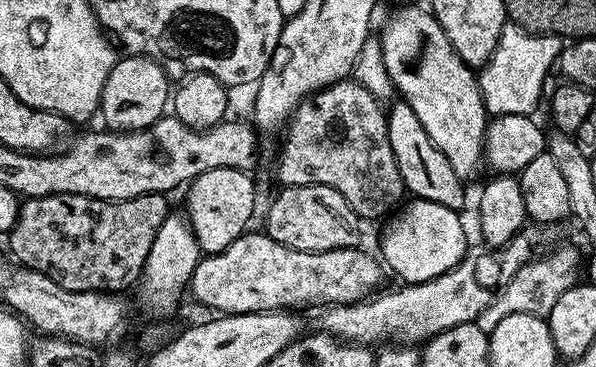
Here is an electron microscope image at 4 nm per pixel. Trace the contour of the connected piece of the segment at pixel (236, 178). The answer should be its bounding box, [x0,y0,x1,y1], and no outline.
[188,167,256,255]

